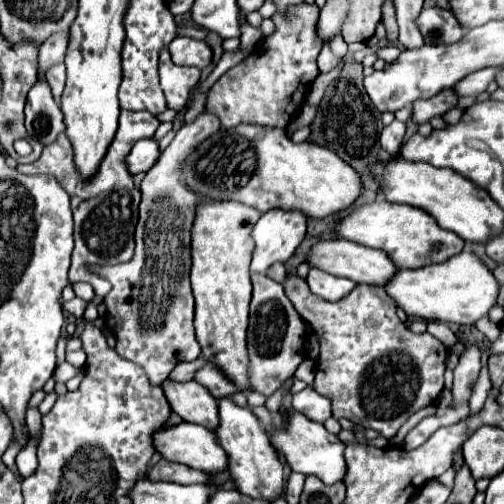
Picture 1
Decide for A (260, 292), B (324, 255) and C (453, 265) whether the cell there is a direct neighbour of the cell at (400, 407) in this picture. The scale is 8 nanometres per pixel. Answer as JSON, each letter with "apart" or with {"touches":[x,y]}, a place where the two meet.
{"A":{"touches":[293,303]},"B":{"touches":[369,284]},"C":{"touches":[390,295]}}

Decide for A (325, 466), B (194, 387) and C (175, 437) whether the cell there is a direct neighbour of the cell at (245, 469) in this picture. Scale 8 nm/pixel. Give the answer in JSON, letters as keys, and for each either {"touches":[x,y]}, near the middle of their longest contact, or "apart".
{"A":{"touches":[272,444]},"B":{"touches":[217,414]},"C":{"touches":[222,449]}}

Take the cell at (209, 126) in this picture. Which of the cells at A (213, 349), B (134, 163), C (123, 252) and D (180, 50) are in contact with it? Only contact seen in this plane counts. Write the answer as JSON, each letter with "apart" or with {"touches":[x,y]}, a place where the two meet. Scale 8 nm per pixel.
{"A":{"touches":[189,278]},"B":{"touches":[155,163]},"C":{"touches":[125,261]},"D":"apart"}

